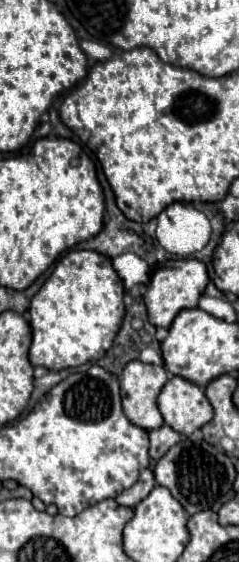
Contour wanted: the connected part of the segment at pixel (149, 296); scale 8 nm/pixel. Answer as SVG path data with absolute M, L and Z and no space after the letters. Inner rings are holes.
M178 259L178 263L174 263L174 265L156 269L148 283L148 289L144 293L144 303L148 309L150 323L156 327L170 327L174 317L182 309L192 309L198 305L198 299L204 293L206 285L208 285L206 265L198 259Z

